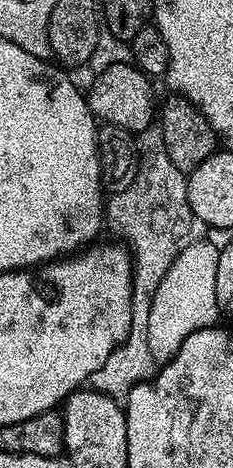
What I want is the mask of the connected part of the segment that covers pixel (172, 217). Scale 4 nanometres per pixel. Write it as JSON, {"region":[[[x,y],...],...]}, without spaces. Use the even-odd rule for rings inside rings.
{"region":[[[151,125],[143,131],[137,132],[134,147],[138,150],[138,172],[128,185],[128,189],[113,192],[105,200],[104,215],[122,230],[122,235],[127,239],[128,250],[132,256],[134,276],[132,277],[132,323],[130,332],[121,345],[104,361],[96,373],[88,380],[89,386],[95,391],[104,393],[108,397],[125,401],[128,393],[138,383],[144,383],[155,374],[156,364],[152,357],[152,349],[148,349],[148,313],[152,309],[152,297],[156,297],[156,289],[160,289],[160,281],[164,281],[164,273],[176,261],[176,257],[188,245],[199,242],[203,238],[204,225],[192,213],[188,205],[186,193],[187,176],[176,165],[172,165],[172,157],[168,157],[168,149],[164,149],[164,133],[161,126]]]}

